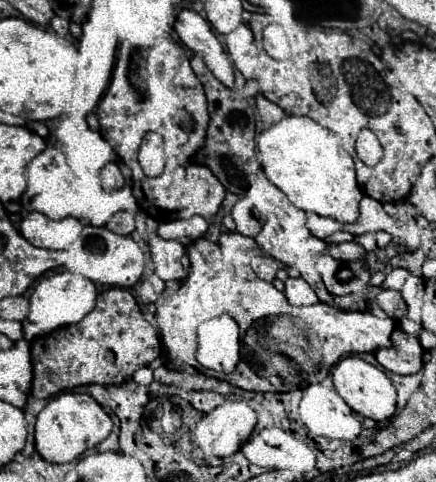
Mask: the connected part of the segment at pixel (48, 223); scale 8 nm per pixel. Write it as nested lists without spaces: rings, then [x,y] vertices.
[[[32,211],[20,225],[22,235],[36,247],[68,249],[82,233],[82,223],[74,217],[54,221],[44,213]]]

